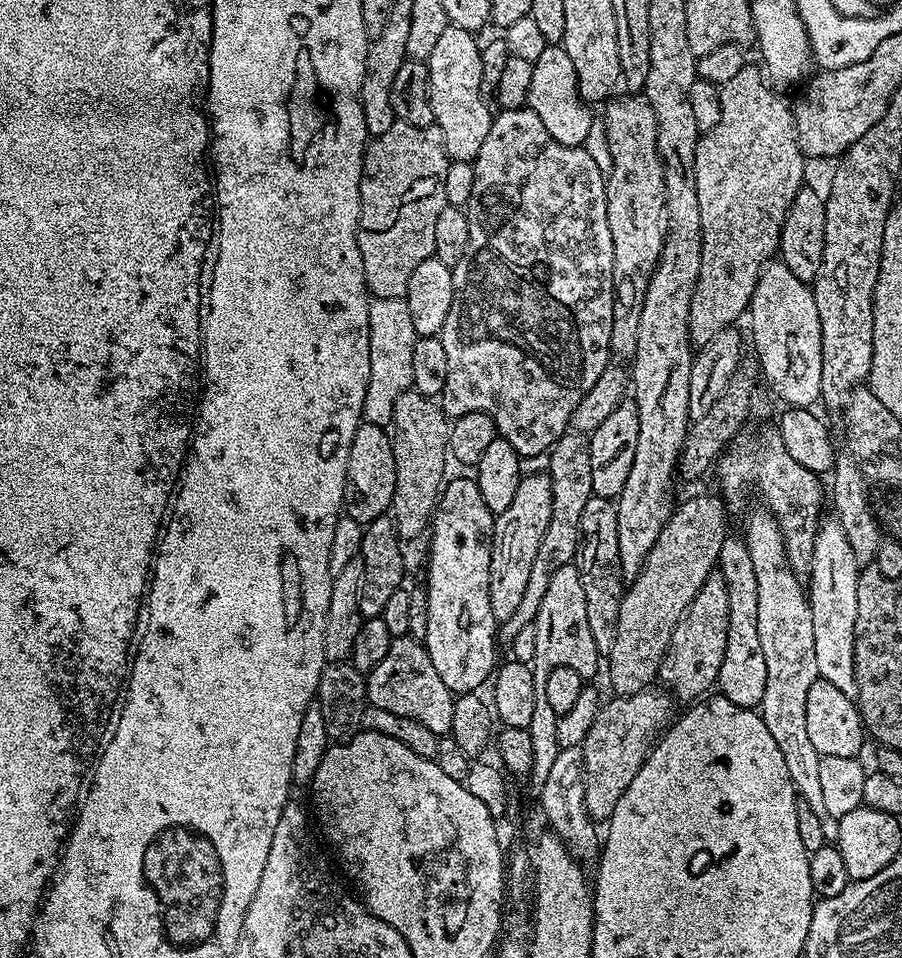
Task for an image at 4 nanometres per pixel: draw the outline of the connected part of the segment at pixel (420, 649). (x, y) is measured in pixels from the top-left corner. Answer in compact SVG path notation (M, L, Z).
M411 636L393 639L390 650L378 666L366 676L366 700L373 708L390 710L390 714L402 714L402 718L414 718L429 730L434 730L437 738L450 733L450 721L454 718L454 693L434 670L430 654L423 643Z

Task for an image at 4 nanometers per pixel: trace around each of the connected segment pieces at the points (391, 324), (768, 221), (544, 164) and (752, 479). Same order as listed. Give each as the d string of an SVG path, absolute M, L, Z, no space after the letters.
M403 296L398 298L372 298L368 302L368 325L370 326L370 382L366 386L363 419L370 424L388 426L392 423L394 406L402 394L412 388L414 374L414 346L418 339L414 322L410 318L410 306Z
M745 66L738 70L737 76L730 78L720 88L722 98L722 118L718 118L718 126L714 130L703 133L697 139L696 153L694 154L694 174L698 182L698 210L702 210L702 270L698 270L698 282L694 286L694 298L690 302L690 322L688 323L688 338L693 345L703 346L711 342L721 328L731 328L737 322L740 315L749 311L754 294L754 286L758 286L758 278L762 274L764 265L769 263L777 255L782 234L782 222L786 222L786 214L790 210L790 202L794 202L794 194L798 194L800 188L805 187L804 163L806 157L796 141L796 120L792 116L789 101L784 101L777 89L766 79L765 73L759 67Z
M525 106L505 108L493 115L490 134L486 134L482 150L478 150L476 159L471 161L474 190L470 190L466 205L470 242L466 242L466 254L462 254L462 262L451 268L454 302L450 302L450 314L446 314L446 322L439 334L442 347L446 350L446 386L440 391L438 403L449 418L471 412L485 412L494 422L499 439L510 442L520 457L548 452L556 439L569 431L572 411L578 402L582 402L582 398L586 398L586 394L598 382L602 370L610 363L610 326L614 322L614 238L610 238L606 172L603 167L600 169L599 162L588 150L584 146L575 148L554 142L546 126L542 126L542 118L538 118L532 108Z
M779 431L760 432L749 440L743 440L729 447L715 465L715 475L720 475L719 491L728 497L740 496L743 492L756 488L764 503L761 505L776 517L778 526L784 531L784 546L788 549L790 566L797 576L807 577L812 570L814 542L822 519L820 507L823 504L825 507L826 504L825 485L824 488L820 485L821 477L817 473L794 462L794 457L786 450L786 446L782 446Z

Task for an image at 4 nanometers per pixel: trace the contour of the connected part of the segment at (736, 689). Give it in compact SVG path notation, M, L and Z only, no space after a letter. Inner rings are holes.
M739 535L724 537L718 575L726 582L726 594L730 598L726 658L722 658L722 670L716 679L718 692L734 702L734 706L755 709L762 702L762 694L766 694L766 657L762 655L762 642L758 639L758 582L754 562L746 542Z

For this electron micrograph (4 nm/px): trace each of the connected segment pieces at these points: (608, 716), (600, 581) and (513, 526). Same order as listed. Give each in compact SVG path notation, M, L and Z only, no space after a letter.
M653 686L633 696L616 696L609 704L607 701L601 707L594 718L594 726L590 726L590 734L586 734L582 745L584 801L593 821L604 822L614 814L618 798L626 794L626 786L630 786L634 774L638 774L643 766L658 734L663 733L673 719L672 704L674 705L673 697L667 691Z
M594 496L582 509L580 523L578 567L582 578L582 590L586 593L586 618L590 622L590 634L601 657L608 657L614 650L614 637L618 635L618 610L622 606L626 581L618 558L618 518L616 505L607 496Z
M542 472L521 476L510 506L506 506L506 510L495 517L490 558L490 610L494 610L494 618L498 622L510 618L510 614L514 614L514 610L518 610L522 603L522 594L530 579L530 566L534 566L538 546L542 546L542 534L546 534L546 526L550 526L551 509L550 478L547 472Z

